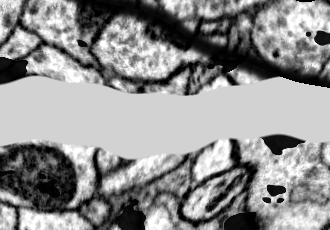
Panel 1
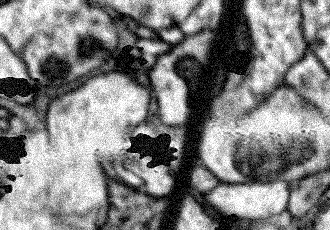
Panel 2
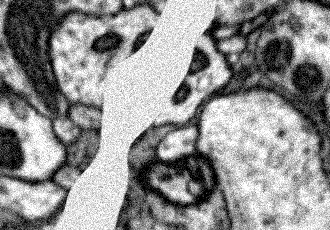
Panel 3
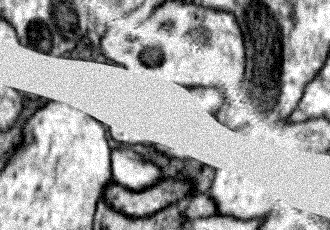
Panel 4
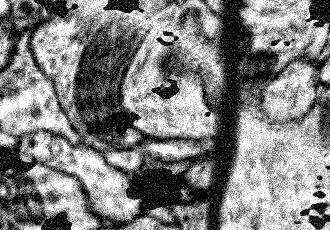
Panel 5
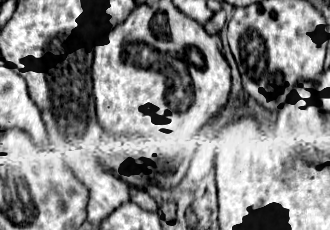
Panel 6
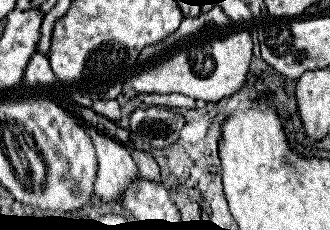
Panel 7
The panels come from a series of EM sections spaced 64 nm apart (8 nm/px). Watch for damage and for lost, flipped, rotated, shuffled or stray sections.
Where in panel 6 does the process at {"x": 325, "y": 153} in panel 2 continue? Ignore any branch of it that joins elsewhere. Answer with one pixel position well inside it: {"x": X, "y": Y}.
{"x": 107, "y": 191}

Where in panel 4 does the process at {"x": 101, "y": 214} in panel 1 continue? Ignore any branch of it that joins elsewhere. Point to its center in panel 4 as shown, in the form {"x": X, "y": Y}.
{"x": 200, "y": 206}

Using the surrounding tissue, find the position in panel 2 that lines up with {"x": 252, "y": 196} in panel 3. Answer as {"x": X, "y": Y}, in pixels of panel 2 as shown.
{"x": 85, "y": 189}

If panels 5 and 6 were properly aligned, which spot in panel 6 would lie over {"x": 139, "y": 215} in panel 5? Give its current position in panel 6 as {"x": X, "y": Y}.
{"x": 119, "y": 199}

